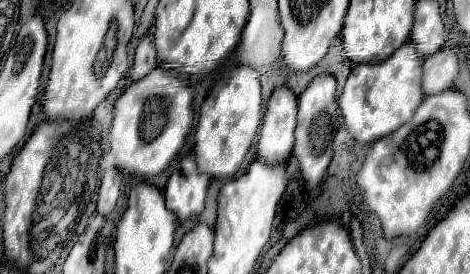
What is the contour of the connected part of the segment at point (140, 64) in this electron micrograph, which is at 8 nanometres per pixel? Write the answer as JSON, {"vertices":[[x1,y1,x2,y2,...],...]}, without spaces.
{"vertices":[[144,36,135,50,133,65,129,70,133,81,144,78,158,64,157,51,150,36]]}

